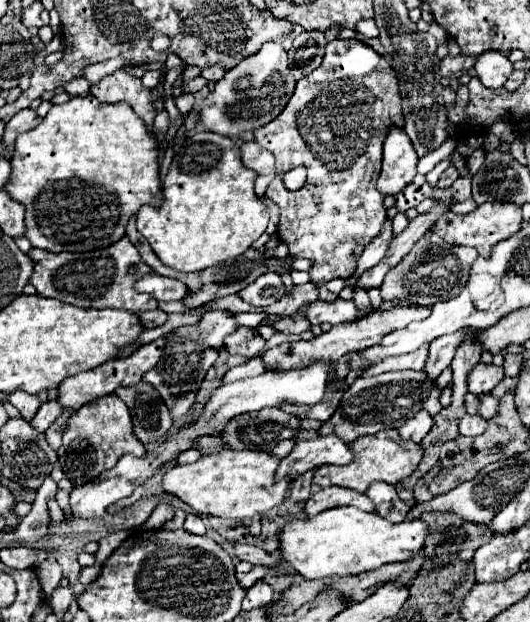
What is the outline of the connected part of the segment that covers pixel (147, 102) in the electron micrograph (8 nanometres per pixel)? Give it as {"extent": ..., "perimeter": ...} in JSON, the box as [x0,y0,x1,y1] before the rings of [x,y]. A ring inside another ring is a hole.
{"extent":[91,71,159,139],"perimeter":[[[115,71],[107,77],[103,77],[95,87],[91,87],[91,93],[101,101],[101,103],[129,103],[137,117],[145,121],[145,127],[149,133],[157,139],[153,131],[153,119],[157,115],[153,97],[159,97],[159,89],[147,89],[143,87],[141,79],[127,75],[125,71]]]}

